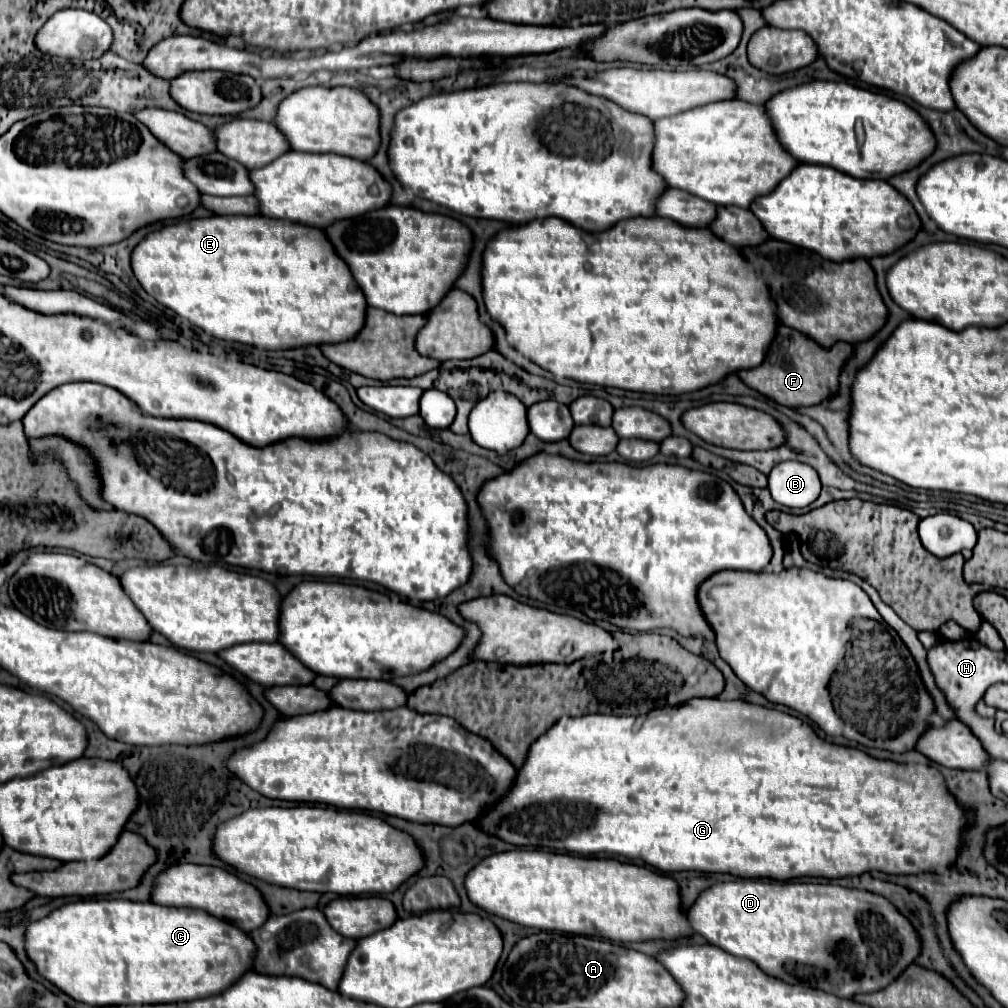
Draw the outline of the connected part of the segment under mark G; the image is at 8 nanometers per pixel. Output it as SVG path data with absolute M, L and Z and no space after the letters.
M691 698L685 704L679 706L665 706L665 708L657 708L651 710L647 716L605 716L605 714L589 714L589 716L579 716L579 718L561 718L547 734L543 734L539 740L535 740L529 748L529 756L527 762L521 766L517 780L513 784L513 790L509 796L505 796L495 808L491 808L487 814L483 814L475 824L481 826L481 830L485 830L487 834L499 836L501 840L515 844L515 846L537 846L537 848L551 848L551 850L563 850L563 852L573 852L573 854L615 854L615 856L623 856L629 860L641 860L661 872L679 872L679 870L699 870L699 872L725 872L725 874L733 874L739 878L771 878L771 880L793 880L793 878L801 878L801 876L821 876L821 878L847 878L847 876L859 876L871 870L879 870L885 874L923 874L923 872L941 872L945 868L949 868L963 844L961 838L961 830L965 830L971 822L971 816L967 810L963 810L963 806L959 806L957 798L949 792L943 776L937 772L935 766L925 766L925 764L897 764L891 760L879 760L873 756L867 756L865 752L857 750L857 748L847 748L847 746L837 746L831 744L827 740L821 740L815 730L803 722L801 718L789 716L785 712L779 710L769 710L763 706L755 706L749 702L741 702L741 700L721 700L721 698Z

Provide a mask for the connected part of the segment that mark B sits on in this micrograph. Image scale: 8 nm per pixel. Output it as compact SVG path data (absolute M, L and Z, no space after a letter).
M781 462L769 474L769 490L775 502L787 508L805 508L819 498L819 474L801 462Z

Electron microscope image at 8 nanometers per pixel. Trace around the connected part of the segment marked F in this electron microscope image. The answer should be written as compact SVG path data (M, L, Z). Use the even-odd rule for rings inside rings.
M779 328L777 340L773 342L773 352L783 352L783 356L767 356L761 366L751 370L741 370L741 380L761 394L773 398L775 402L789 406L789 408L801 408L801 406L815 406L823 400L829 400L839 390L839 374L843 364L853 356L853 344L837 342L833 348L825 350L805 334L793 330L793 328Z

